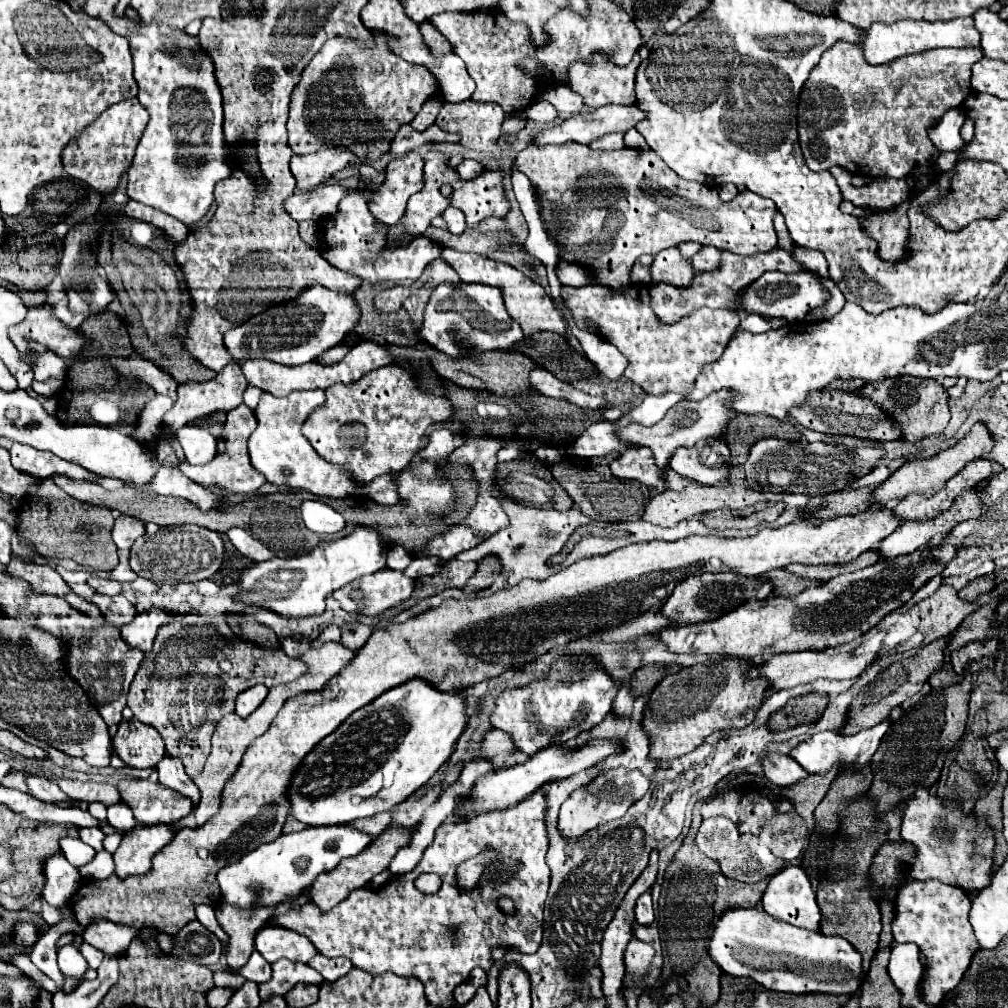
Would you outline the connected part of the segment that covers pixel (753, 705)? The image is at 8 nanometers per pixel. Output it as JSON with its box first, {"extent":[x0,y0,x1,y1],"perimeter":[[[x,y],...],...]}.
{"extent":[643,658,765,760],"perimeter":[[[709,658],[703,664],[695,664],[679,670],[677,674],[693,674],[693,678],[663,678],[649,694],[651,712],[643,712],[643,730],[649,736],[651,760],[673,760],[683,756],[719,730],[743,728],[753,722],[757,708],[761,706],[765,680],[745,680],[745,670],[753,668],[753,662],[741,662],[737,658]]]}

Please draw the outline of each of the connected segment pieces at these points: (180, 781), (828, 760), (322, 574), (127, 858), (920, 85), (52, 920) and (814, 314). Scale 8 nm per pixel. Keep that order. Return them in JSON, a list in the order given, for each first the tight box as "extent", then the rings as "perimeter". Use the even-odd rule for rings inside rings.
[{"extent":[155,756,199,806],"perimeter":[[[165,756],[157,766],[155,766],[157,774],[159,774],[159,782],[163,786],[169,786],[181,794],[185,794],[187,798],[193,800],[193,804],[197,806],[199,802],[199,790],[197,786],[193,784],[193,780],[185,774],[183,770],[183,764],[181,764],[181,758],[177,756]]]},{"extent":[791,720,889,776],"perimeter":[[[883,720],[881,724],[859,730],[857,734],[851,734],[851,736],[845,736],[841,732],[819,732],[819,734],[813,734],[807,740],[803,740],[795,750],[791,750],[791,758],[795,758],[807,772],[819,774],[819,776],[825,776],[833,768],[833,764],[839,766],[839,772],[845,772],[849,768],[861,770],[865,764],[871,762],[871,756],[875,754],[887,728],[889,728],[889,722]]]},{"extent":[241,524,387,618],"perimeter":[[[359,524],[351,534],[333,542],[321,542],[307,554],[299,554],[293,558],[273,558],[269,562],[261,562],[243,570],[241,588],[247,596],[249,604],[265,606],[269,610],[277,610],[289,618],[313,616],[325,610],[325,598],[337,588],[385,568],[387,546],[379,530]],[[251,572],[257,572],[257,580],[249,580]]]},{"extent":[113,824,173,878],"perimeter":[[[155,824],[155,826],[135,826],[133,832],[125,834],[117,852],[113,854],[115,860],[115,874],[125,878],[129,874],[143,874],[151,866],[151,856],[167,846],[173,840],[169,824]]]},{"extent":[799,40,981,178],"perimeter":[[[841,40],[837,44],[833,44],[829,50],[823,52],[819,64],[811,70],[805,86],[801,88],[801,96],[799,96],[799,144],[801,144],[801,150],[803,150],[803,156],[805,156],[805,162],[811,170],[829,170],[831,166],[843,166],[847,168],[849,172],[853,174],[859,174],[859,176],[873,176],[873,178],[881,178],[881,176],[889,176],[889,178],[901,178],[901,176],[907,176],[913,168],[913,164],[931,164],[939,152],[937,148],[931,144],[931,140],[927,138],[927,128],[933,126],[945,110],[949,108],[957,108],[961,106],[963,98],[971,92],[971,84],[969,84],[969,78],[971,78],[971,66],[981,60],[981,48],[935,48],[935,50],[925,50],[925,52],[919,52],[919,54],[909,54],[909,56],[901,56],[901,58],[895,58],[887,64],[879,64],[879,66],[873,66],[865,60],[863,56],[863,44],[861,42],[847,42],[847,40]]]},{"extent":[41,898,71,926],"perimeter":[[[41,898],[41,916],[45,918],[45,922],[49,924],[49,926],[53,926],[53,924],[57,924],[59,922],[59,918],[61,918],[61,912],[71,912],[69,910],[69,906],[61,906],[61,908],[53,908],[53,906],[49,906],[43,898]]]},{"extent":[807,272,845,322],"perimeter":[[[809,272],[809,274],[813,274],[825,288],[827,288],[827,292],[829,292],[829,298],[821,304],[821,306],[817,306],[815,310],[811,310],[809,314],[807,314],[807,320],[811,320],[811,322],[819,322],[819,320],[827,320],[827,318],[831,318],[831,316],[835,316],[841,308],[843,308],[843,304],[845,304],[845,298],[843,298],[843,294],[841,294],[841,290],[829,280],[829,278],[821,278],[821,276],[817,276],[817,272]]]}]

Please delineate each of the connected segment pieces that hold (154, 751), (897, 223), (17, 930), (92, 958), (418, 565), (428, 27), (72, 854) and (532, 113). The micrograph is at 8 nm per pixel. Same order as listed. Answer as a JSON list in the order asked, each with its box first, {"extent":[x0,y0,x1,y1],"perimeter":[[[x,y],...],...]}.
[{"extent":[115,720,165,768],"perimeter":[[[123,720],[115,734],[117,744],[123,744],[129,756],[119,756],[131,768],[153,768],[163,756],[165,746],[163,738],[153,726],[147,726],[139,720]]]},{"extent":[861,202,909,262],"perimeter":[[[903,202],[901,206],[897,206],[897,210],[889,214],[861,212],[861,218],[867,220],[865,232],[877,240],[879,256],[887,262],[897,262],[907,256],[905,244],[909,238],[909,230],[907,230],[909,222],[905,214],[905,206],[909,206],[909,202]]]},{"extent":[13,922,39,948],"perimeter":[[[23,922],[23,924],[15,924],[13,938],[15,938],[17,946],[27,948],[27,946],[33,946],[39,940],[39,932],[37,932],[37,928],[33,924]]]},{"extent":[83,944,103,968],"perimeter":[[[83,944],[83,956],[85,956],[85,960],[89,962],[89,966],[91,968],[99,968],[99,964],[101,964],[101,960],[103,960],[103,952],[101,950],[97,950],[97,948],[93,948],[91,944]]]},{"extent":[405,558,443,578],"perimeter":[[[415,558],[407,568],[405,574],[409,574],[411,578],[419,578],[419,576],[433,576],[441,570],[443,562],[439,558]]]},{"extent":[419,20,455,56],"perimeter":[[[429,20],[421,22],[419,26],[421,26],[421,34],[423,34],[423,44],[431,52],[431,56],[447,56],[447,54],[455,52],[453,44]]]},{"extent":[59,836,95,868],"perimeter":[[[67,836],[67,838],[61,838],[59,844],[61,844],[61,850],[63,850],[65,858],[69,858],[69,864],[75,866],[75,868],[81,868],[81,866],[89,864],[95,858],[95,850],[79,838]]]},{"extent":[527,100,557,122],"perimeter":[[[537,100],[527,106],[527,118],[535,122],[553,122],[557,118],[557,110],[553,104],[545,100]]]}]

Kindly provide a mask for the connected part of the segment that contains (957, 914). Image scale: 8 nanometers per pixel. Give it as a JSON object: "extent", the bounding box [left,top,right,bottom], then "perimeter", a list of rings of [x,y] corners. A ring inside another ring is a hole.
{"extent":[893,880,977,1004],"perimeter":[[[937,880],[907,882],[897,894],[893,938],[897,942],[915,942],[925,956],[923,990],[927,1004],[939,1004],[941,998],[961,982],[969,968],[971,954],[977,950],[969,924],[969,908],[971,900],[963,890]]]}

